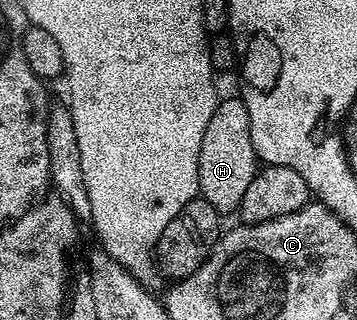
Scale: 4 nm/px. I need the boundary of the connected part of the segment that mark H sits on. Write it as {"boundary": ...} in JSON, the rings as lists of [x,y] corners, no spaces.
{"boundary":[[[222,97],[218,101],[215,112],[211,116],[211,124],[207,124],[207,132],[203,132],[203,144],[199,148],[199,194],[217,213],[228,216],[229,213],[240,211],[243,195],[257,175],[259,159],[251,144],[251,120],[247,116],[247,108],[240,97]]]}

